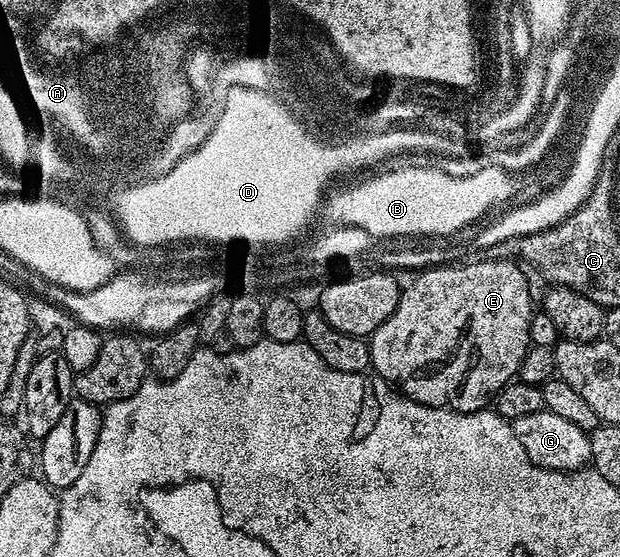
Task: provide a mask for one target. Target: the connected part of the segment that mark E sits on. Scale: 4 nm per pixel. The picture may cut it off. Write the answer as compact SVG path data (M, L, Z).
M505 259L481 262L431 266L413 276L410 288L399 294L398 308L369 336L370 365L377 378L385 379L405 398L429 407L472 413L491 406L501 387L519 374L530 347L528 325L532 300L528 281L524 281L524 273L517 262Z

